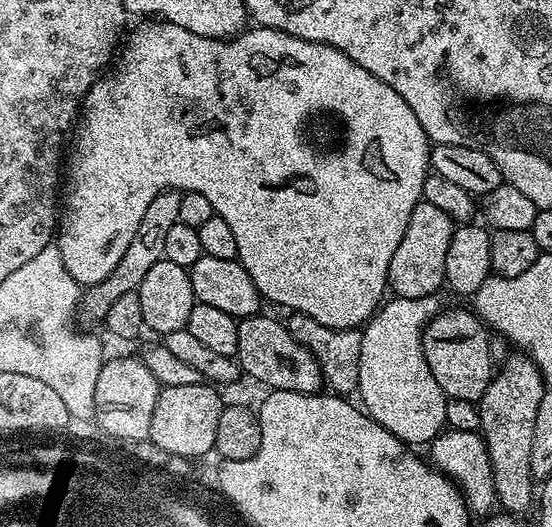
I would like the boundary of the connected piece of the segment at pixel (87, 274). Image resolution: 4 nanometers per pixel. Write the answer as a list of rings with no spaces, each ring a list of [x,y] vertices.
[[[151,19],[146,23],[148,25],[132,31],[127,46],[126,41],[122,46],[123,54],[121,49],[114,64],[83,97],[81,116],[73,137],[75,150],[72,153],[70,150],[71,166],[65,169],[67,194],[64,197],[62,194],[61,216],[57,221],[57,244],[65,271],[73,275],[80,287],[101,283],[101,279],[105,279],[113,267],[121,263],[121,255],[129,251],[129,243],[133,243],[133,235],[137,235],[141,227],[141,215],[145,215],[145,207],[153,203],[158,193],[196,193],[205,195],[215,216],[229,223],[233,236],[237,238],[237,260],[245,267],[245,271],[249,271],[249,279],[253,279],[264,302],[272,301],[291,313],[309,315],[309,319],[317,319],[317,323],[325,323],[325,327],[359,329],[366,325],[388,292],[389,259],[393,259],[393,251],[397,251],[397,243],[401,243],[401,235],[405,235],[405,227],[409,227],[413,207],[423,200],[422,188],[431,169],[433,143],[417,121],[417,115],[413,115],[409,103],[405,103],[405,99],[401,99],[401,95],[397,95],[389,83],[377,79],[377,75],[332,45],[313,43],[262,27],[248,28],[228,39],[193,35],[193,31],[185,31],[185,27],[177,27],[162,19]]]

